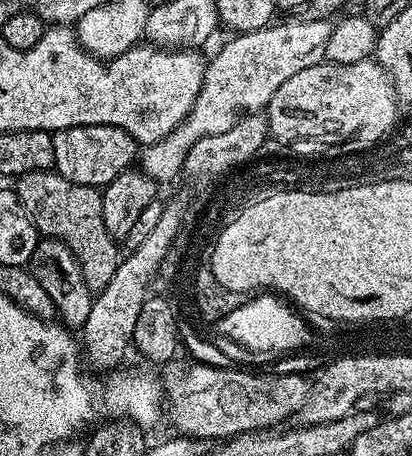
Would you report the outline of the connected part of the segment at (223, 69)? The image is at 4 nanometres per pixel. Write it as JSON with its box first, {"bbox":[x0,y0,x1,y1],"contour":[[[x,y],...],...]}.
{"bbox":[139,20,333,183],"contour":[[[295,20],[288,21],[285,25],[273,23],[264,29],[250,31],[249,33],[236,33],[233,36],[233,41],[226,42],[213,55],[212,61],[210,57],[210,60],[204,66],[202,91],[198,91],[198,99],[186,115],[186,119],[181,125],[174,127],[174,131],[170,135],[166,135],[166,139],[147,146],[139,154],[139,168],[147,177],[152,177],[157,183],[164,183],[164,181],[174,180],[178,175],[181,176],[186,155],[190,151],[190,147],[194,147],[194,143],[198,143],[200,137],[222,135],[222,131],[230,131],[230,127],[234,127],[234,123],[241,116],[242,111],[244,113],[254,113],[267,110],[274,91],[278,91],[278,87],[282,87],[282,83],[286,83],[286,79],[291,79],[293,75],[298,75],[298,71],[302,71],[311,65],[319,65],[325,60],[326,42],[330,40],[333,22],[331,20]]]}

